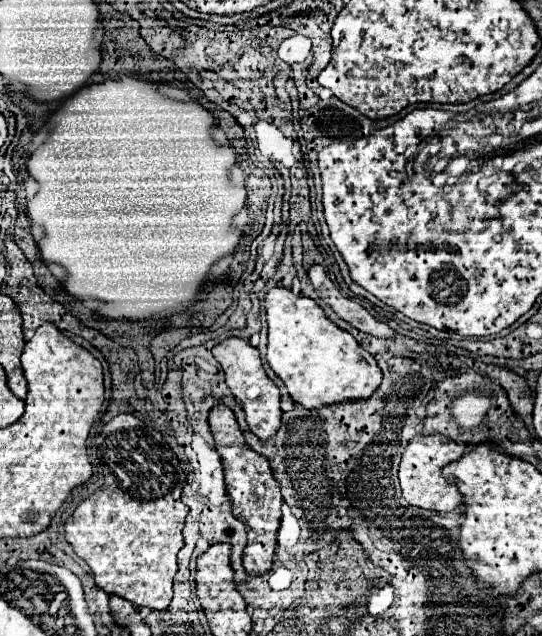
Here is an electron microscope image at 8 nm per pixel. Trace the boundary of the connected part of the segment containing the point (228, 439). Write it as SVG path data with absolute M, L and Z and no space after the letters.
M218 404L210 410L210 428L216 440L216 450L222 456L222 466L224 466L224 482L226 482L226 492L230 496L232 504L232 514L246 524L248 530L248 544L242 554L242 566L248 574L264 574L272 568L272 558L276 550L276 534L280 526L280 516L282 516L282 494L276 478L272 476L270 464L264 456L258 452L250 450L244 442L244 436L238 428L238 422L232 414L230 408L224 404Z

